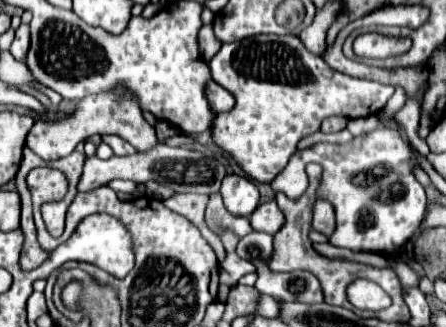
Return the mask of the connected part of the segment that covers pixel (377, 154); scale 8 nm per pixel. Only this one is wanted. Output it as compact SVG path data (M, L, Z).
M379 127L371 133L355 137L351 143L341 143L341 145L317 143L315 147L309 147L309 149L303 149L303 151L297 149L297 153L291 155L285 171L275 177L273 189L283 191L289 199L298 199L306 191L309 184L305 171L307 163L319 163L323 167L317 197L327 199L335 207L337 233L331 235L331 243L334 246L351 249L351 251L373 249L373 251L379 251L379 253L391 255L413 237L413 233L417 231L419 223L425 217L425 205L427 205L425 189L413 175L413 169L419 167L417 155L411 149L411 145L395 129Z

